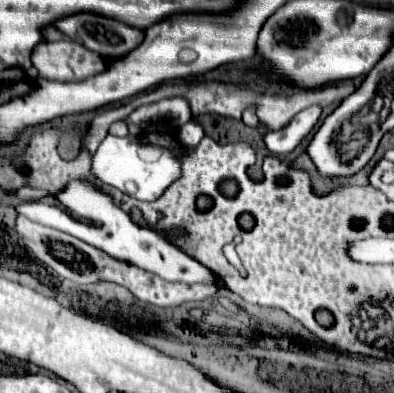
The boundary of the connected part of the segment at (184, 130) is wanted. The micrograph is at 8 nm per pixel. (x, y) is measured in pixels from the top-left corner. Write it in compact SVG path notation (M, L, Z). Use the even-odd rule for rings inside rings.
M191 119L189 123L185 123L185 125L181 125L179 129L177 129L177 139L179 139L179 143L183 143L187 149L195 149L197 145L199 145L199 141L203 139L203 129L201 129L201 125L195 121L195 119Z

